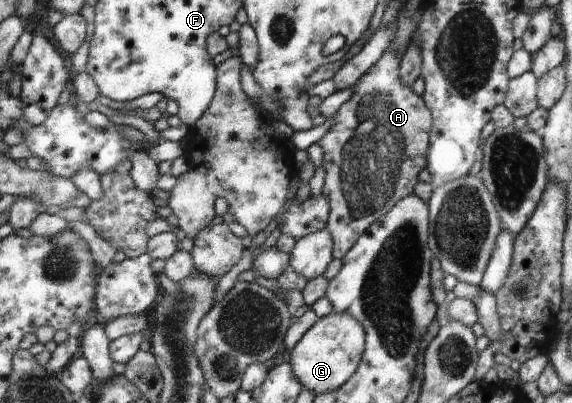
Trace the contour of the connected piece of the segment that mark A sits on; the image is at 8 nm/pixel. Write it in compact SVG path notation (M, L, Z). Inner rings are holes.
M386 50L384 56L358 80L352 90L352 98L332 118L332 128L318 140L324 152L326 180L322 191L330 206L326 230L332 238L333 259L342 259L347 255L376 220L387 215L396 202L404 200L404 196L413 194L418 172L426 169L432 114L423 96L416 96L411 86L400 80L400 64L400 60Z

